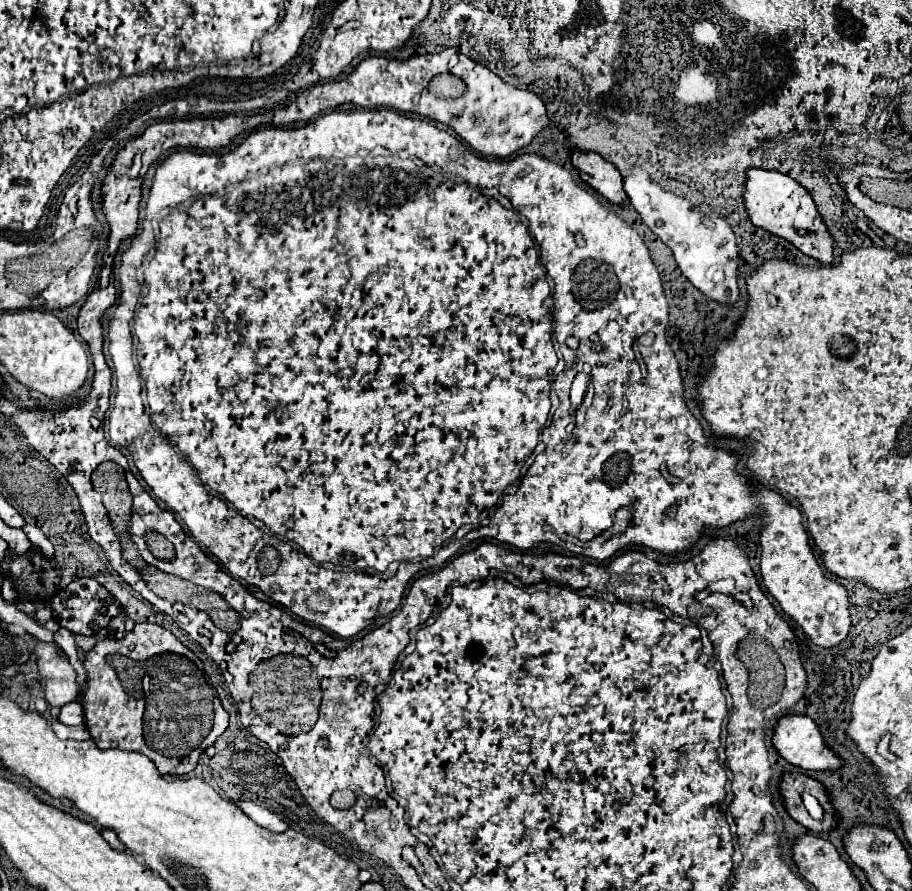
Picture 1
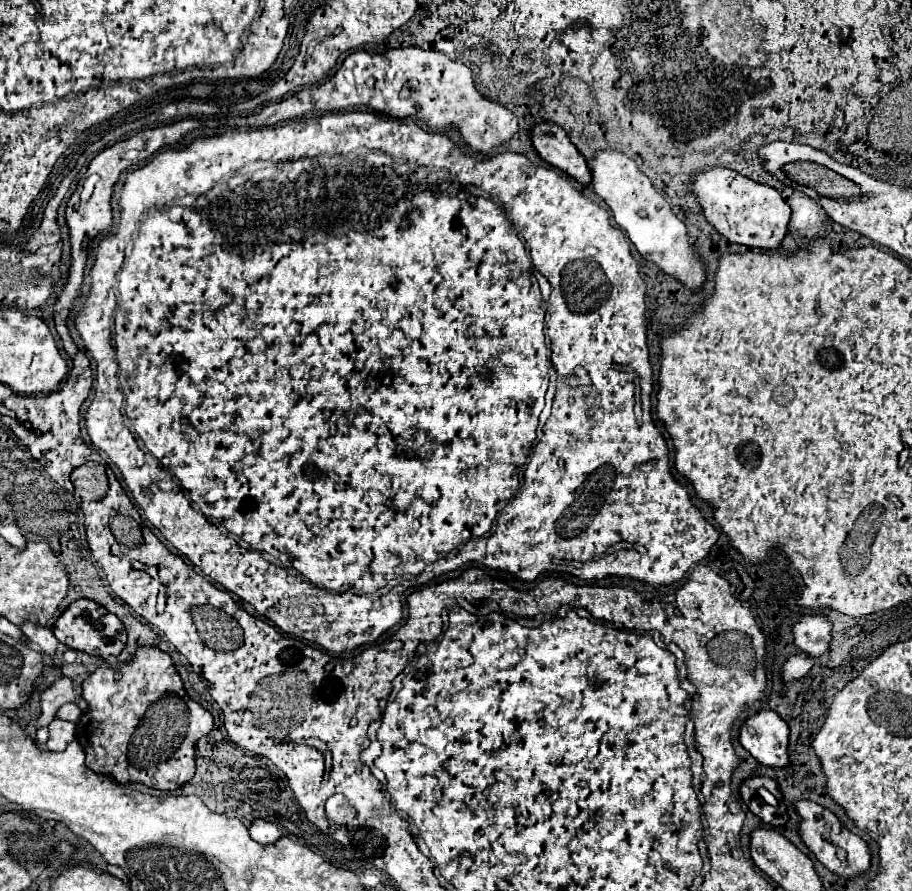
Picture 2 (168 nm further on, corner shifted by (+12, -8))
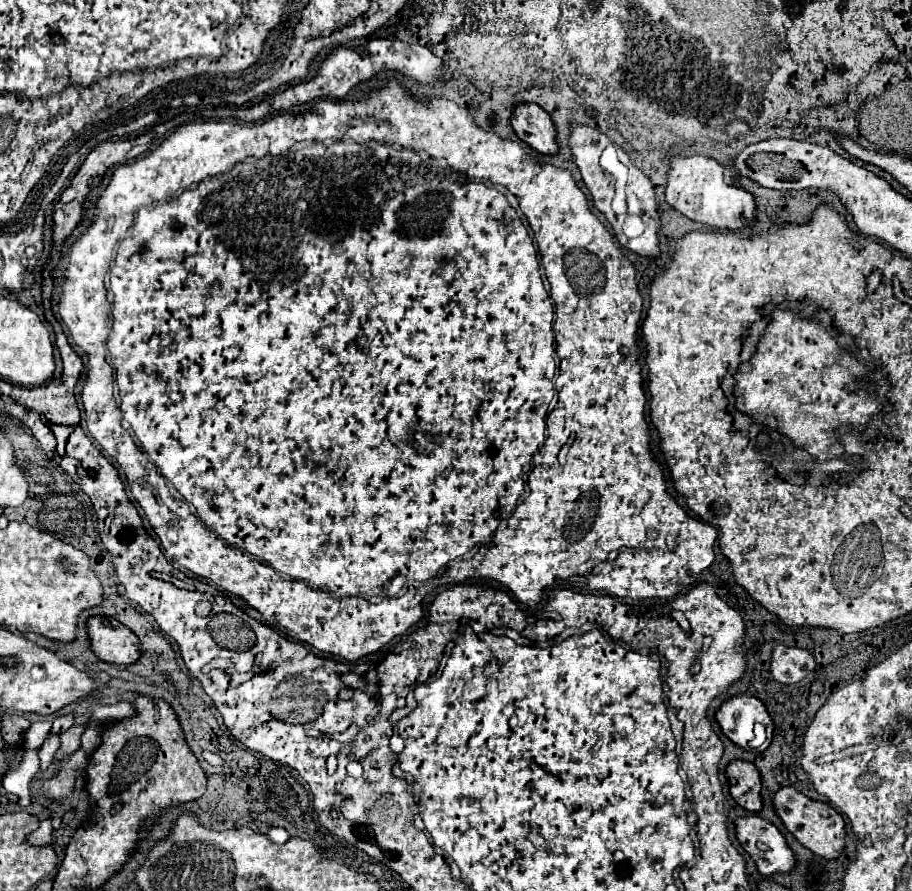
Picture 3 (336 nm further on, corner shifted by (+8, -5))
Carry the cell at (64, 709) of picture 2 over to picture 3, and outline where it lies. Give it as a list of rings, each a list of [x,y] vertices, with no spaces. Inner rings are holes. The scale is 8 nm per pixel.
[[[59,716],[53,720],[53,726],[51,726],[51,734],[61,734],[65,730],[69,730],[73,726],[73,716]]]

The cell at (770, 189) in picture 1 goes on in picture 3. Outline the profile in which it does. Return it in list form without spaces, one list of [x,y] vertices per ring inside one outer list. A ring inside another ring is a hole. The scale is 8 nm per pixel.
[[[673,156],[669,158],[669,174],[665,200],[671,208],[685,214],[689,220],[707,224],[717,230],[741,230],[753,222],[755,200],[743,188],[723,182],[723,166],[707,156]]]

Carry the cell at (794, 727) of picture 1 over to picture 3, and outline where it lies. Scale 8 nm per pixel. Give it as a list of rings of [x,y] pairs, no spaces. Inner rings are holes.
[[[731,696],[727,698],[715,712],[715,720],[721,726],[723,734],[737,744],[743,750],[749,750],[749,740],[753,738],[753,724],[761,722],[767,728],[767,740],[765,744],[759,748],[759,752],[763,752],[773,738],[773,722],[763,706],[761,700],[757,700],[755,696]]]

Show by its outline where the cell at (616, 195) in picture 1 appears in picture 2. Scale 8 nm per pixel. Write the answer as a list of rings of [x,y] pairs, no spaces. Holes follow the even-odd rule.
[[[539,123],[535,125],[531,139],[543,161],[561,169],[581,185],[591,183],[591,169],[585,157],[575,149],[575,145],[569,141],[567,133],[561,127],[553,123]]]

